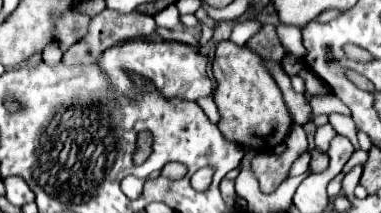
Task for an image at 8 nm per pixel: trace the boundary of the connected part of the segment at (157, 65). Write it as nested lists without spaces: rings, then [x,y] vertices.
[[[129,40],[127,44],[113,46],[111,50],[105,50],[97,64],[103,72],[109,74],[113,90],[117,94],[131,96],[133,84],[127,76],[127,72],[137,72],[149,80],[155,82],[155,86],[161,90],[165,98],[185,98],[185,100],[197,100],[201,96],[213,94],[213,82],[207,76],[207,62],[209,58],[199,54],[187,44],[181,42],[145,42],[145,40]]]

